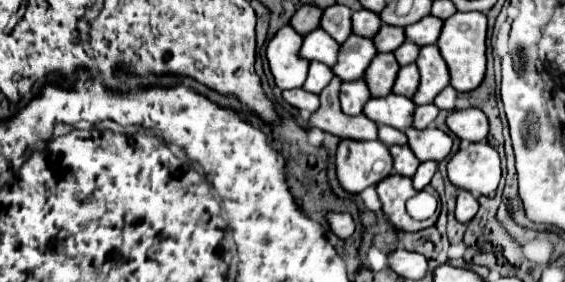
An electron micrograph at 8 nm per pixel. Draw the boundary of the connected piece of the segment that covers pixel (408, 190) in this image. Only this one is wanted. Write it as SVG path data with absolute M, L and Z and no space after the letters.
M391 174L389 178L385 178L383 182L377 184L377 194L379 194L379 200L383 204L383 214L387 216L393 230L419 232L419 230L425 230L425 228L435 224L435 220L417 222L407 214L405 202L417 194L417 190L411 184L411 178Z

